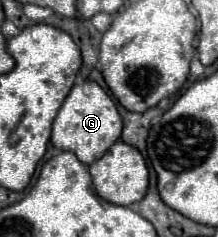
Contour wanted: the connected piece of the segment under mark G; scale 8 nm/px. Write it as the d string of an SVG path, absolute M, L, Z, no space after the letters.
M85 81L81 85L75 85L71 93L65 97L51 131L51 143L61 151L73 151L79 161L85 165L91 165L103 153L121 137L123 121L117 111L117 105L113 99L99 87L95 81Z

